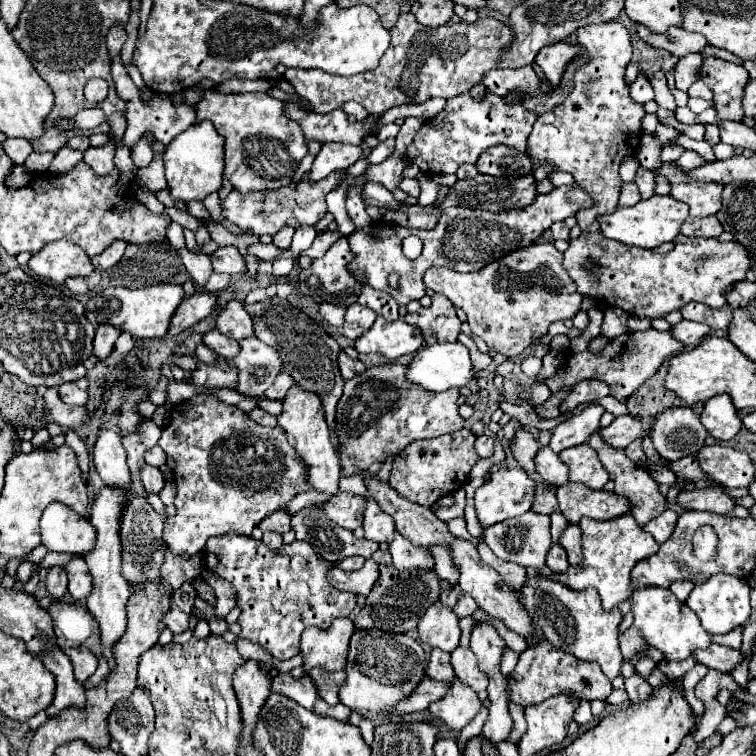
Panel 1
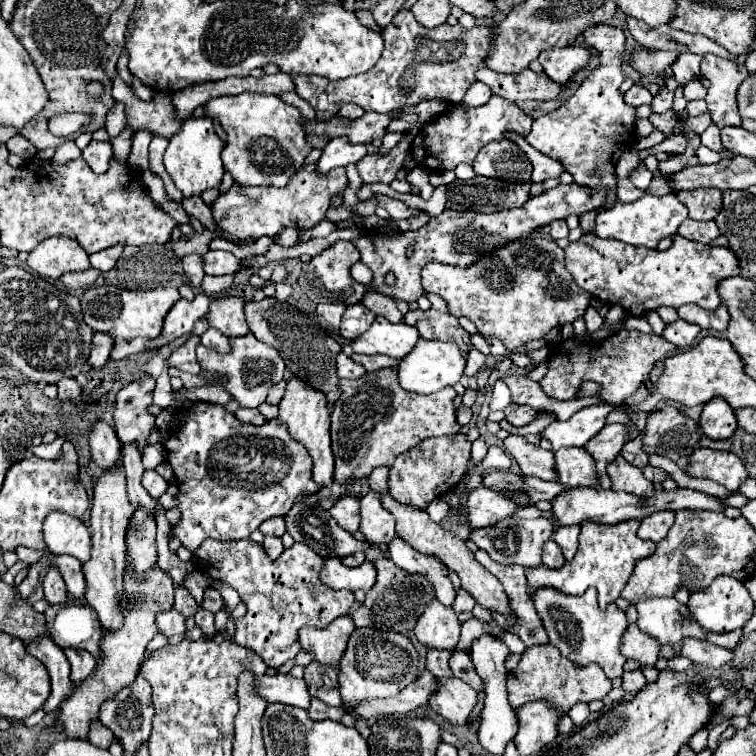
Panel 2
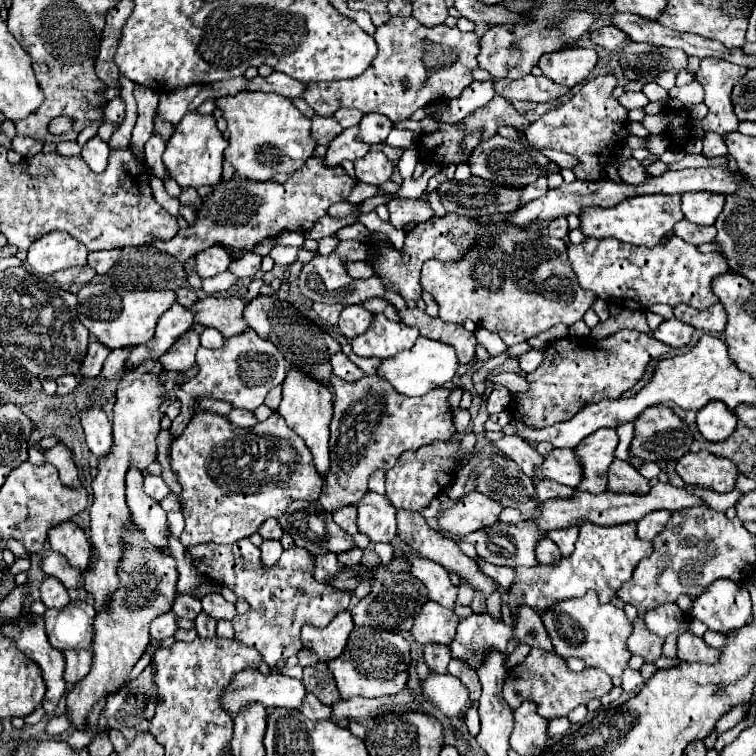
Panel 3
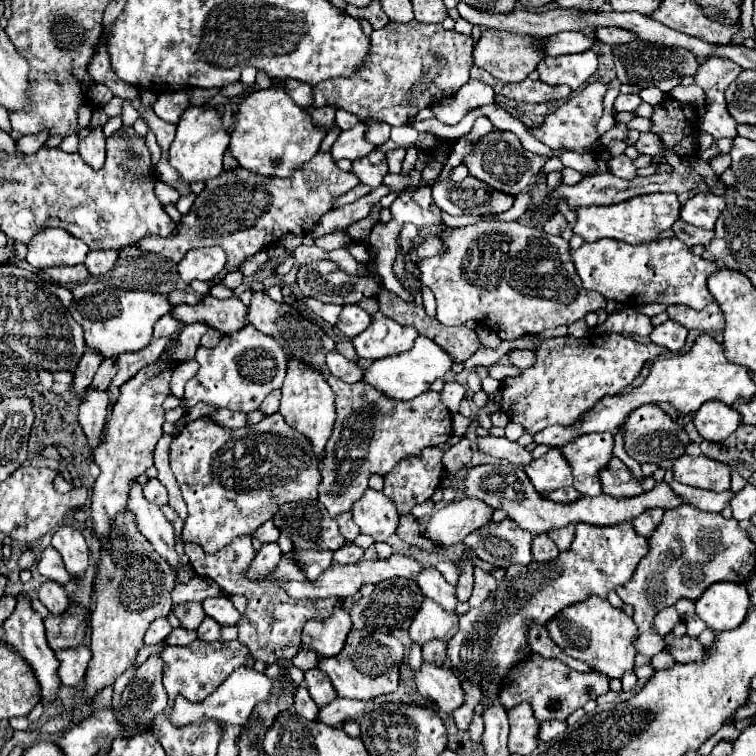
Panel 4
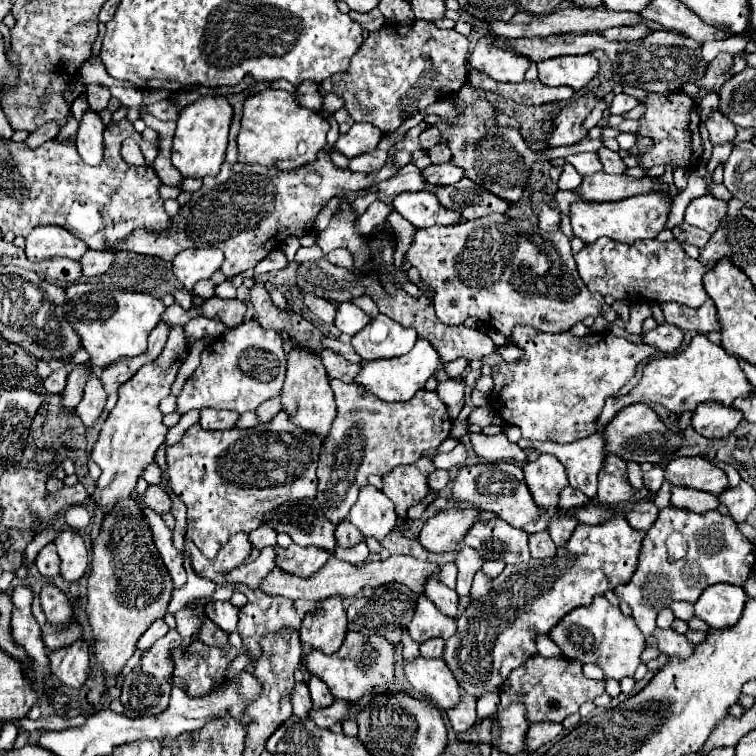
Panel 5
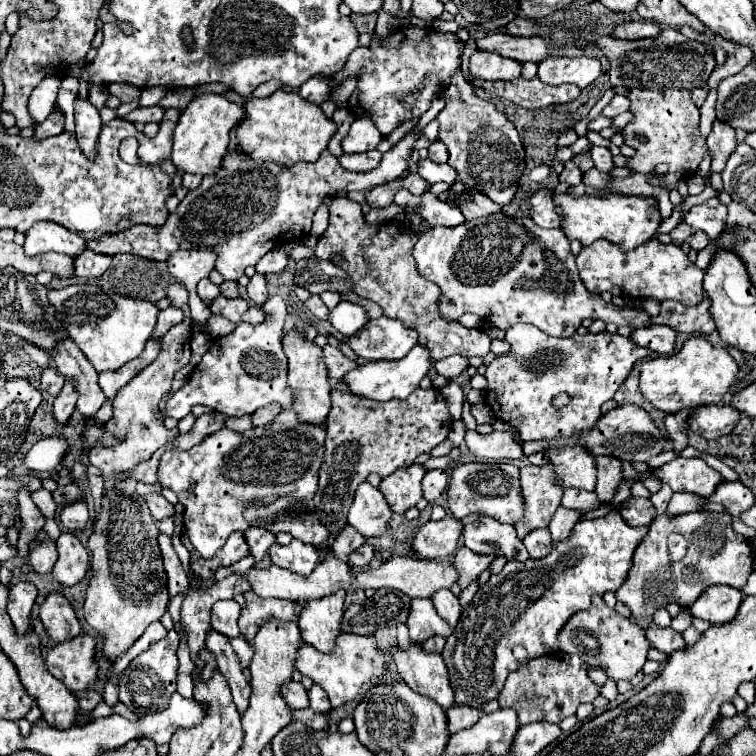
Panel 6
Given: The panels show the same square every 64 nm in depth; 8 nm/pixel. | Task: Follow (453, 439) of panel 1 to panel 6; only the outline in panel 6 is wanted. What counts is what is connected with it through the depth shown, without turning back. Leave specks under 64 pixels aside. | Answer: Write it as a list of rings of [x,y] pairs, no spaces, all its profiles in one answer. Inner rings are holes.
[[[412,464],[408,468],[396,470],[392,476],[380,482],[380,492],[388,500],[392,512],[404,514],[408,508],[416,506],[416,502],[422,498],[420,482],[422,482],[424,472],[426,470],[422,466]]]

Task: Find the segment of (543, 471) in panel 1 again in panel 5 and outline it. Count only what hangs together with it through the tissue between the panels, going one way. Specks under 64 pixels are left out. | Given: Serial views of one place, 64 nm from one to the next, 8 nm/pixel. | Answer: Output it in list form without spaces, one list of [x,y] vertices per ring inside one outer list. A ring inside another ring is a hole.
[[[504,432],[494,436],[470,434],[470,444],[472,444],[472,450],[488,462],[498,462],[498,460],[524,462],[526,460],[526,452],[518,444],[508,442]]]

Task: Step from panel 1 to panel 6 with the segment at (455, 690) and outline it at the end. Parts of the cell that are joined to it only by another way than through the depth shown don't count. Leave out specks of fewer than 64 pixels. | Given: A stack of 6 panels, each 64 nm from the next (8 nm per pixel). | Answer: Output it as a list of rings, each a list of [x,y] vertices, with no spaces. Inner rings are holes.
[[[412,644],[408,650],[392,646],[390,656],[394,658],[400,678],[414,692],[432,698],[442,708],[450,708],[454,704],[448,670],[442,654],[424,652],[420,644]]]

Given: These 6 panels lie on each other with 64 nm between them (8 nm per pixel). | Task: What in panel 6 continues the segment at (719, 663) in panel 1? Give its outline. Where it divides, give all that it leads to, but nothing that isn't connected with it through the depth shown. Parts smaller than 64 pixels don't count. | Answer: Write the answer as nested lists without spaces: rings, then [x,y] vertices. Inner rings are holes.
[[[654,622],[648,624],[648,628],[644,628],[644,634],[652,642],[652,646],[664,654],[672,654],[676,650],[686,648],[686,642],[678,632],[674,632],[672,628],[660,628]]]

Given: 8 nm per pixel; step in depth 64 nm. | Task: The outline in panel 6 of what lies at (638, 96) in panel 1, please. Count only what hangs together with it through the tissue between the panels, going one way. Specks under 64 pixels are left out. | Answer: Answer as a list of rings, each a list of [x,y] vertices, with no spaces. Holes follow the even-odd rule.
[[[614,96],[614,98],[610,100],[610,104],[602,110],[602,116],[606,116],[606,118],[616,118],[618,114],[626,112],[628,108],[630,108],[630,100],[628,100],[626,96]]]

